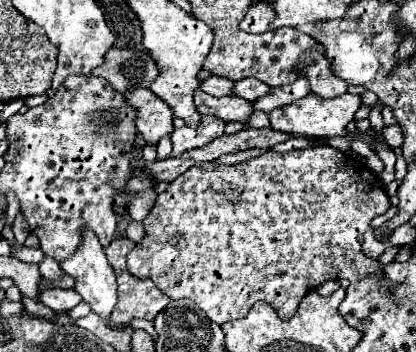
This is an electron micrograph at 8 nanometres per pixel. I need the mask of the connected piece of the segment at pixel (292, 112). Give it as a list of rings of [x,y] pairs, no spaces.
[[[344,93],[334,99],[322,99],[318,95],[308,95],[304,99],[298,99],[296,103],[282,107],[280,111],[270,113],[270,125],[278,131],[304,135],[304,137],[344,137],[354,135],[346,131],[346,125],[354,119],[354,113],[362,107],[362,97]]]

